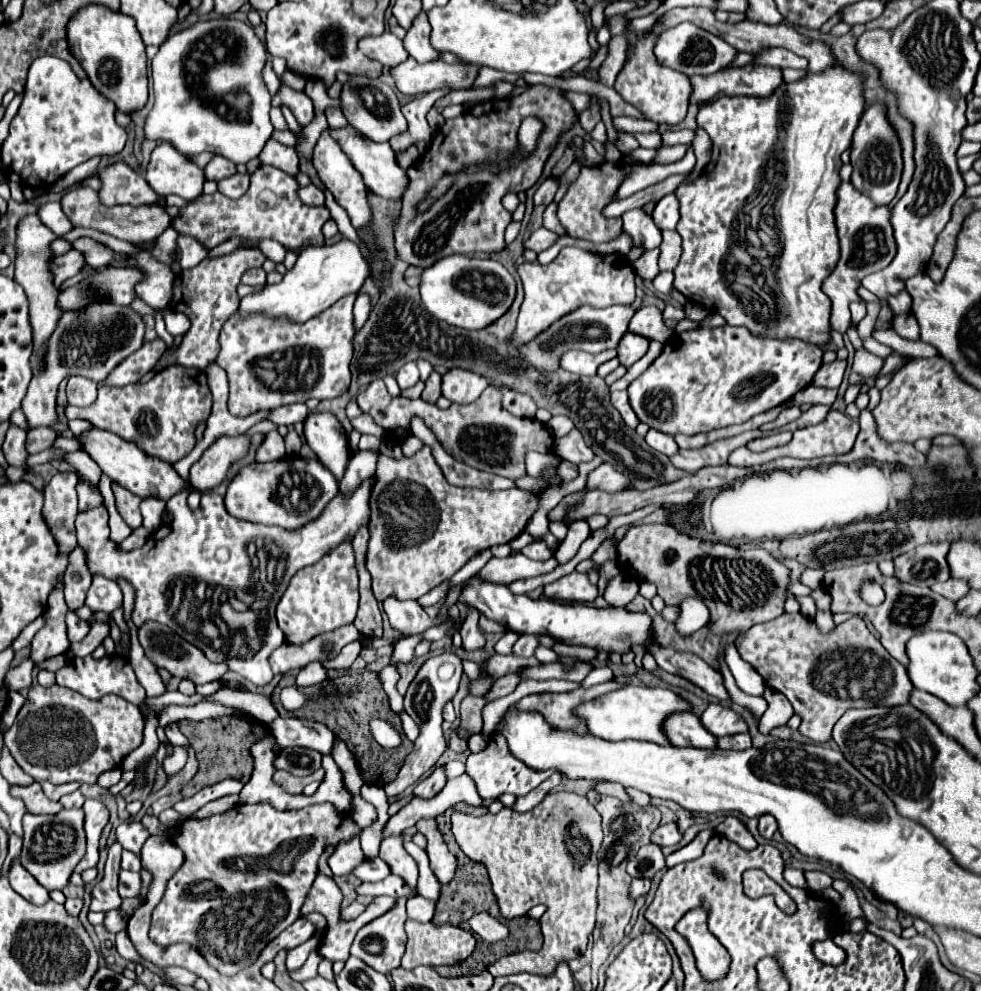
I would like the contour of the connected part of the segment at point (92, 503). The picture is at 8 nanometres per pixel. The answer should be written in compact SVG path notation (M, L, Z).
M77 484L77 494L79 494L79 510L103 506L101 492L97 488L93 488L91 484Z

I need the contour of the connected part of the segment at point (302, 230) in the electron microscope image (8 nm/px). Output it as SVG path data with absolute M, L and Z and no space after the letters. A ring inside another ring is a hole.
M259 166L253 176L251 176L251 186L249 190L237 198L237 200L231 200L219 192L211 194L211 196L205 196L201 194L199 198L191 200L189 206L181 208L181 216L173 220L173 228L179 232L179 234L189 234L193 238L197 238L199 242L203 242L205 246L209 248L215 248L219 244L223 244L225 240L229 240L231 236L241 236L249 242L259 242L261 238L271 238L271 240L277 240L279 244L283 244L285 248L289 250L297 250L303 246L305 240L309 240L311 244L317 244L317 246L323 246L323 224L327 220L331 220L329 216L329 210L327 206L307 206L303 202L299 202L297 198L297 182L293 176L285 174L283 170L277 170L273 166Z

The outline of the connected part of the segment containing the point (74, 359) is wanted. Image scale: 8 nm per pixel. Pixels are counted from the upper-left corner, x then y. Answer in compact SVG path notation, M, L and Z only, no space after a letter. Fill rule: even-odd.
M93 304L81 310L63 312L51 338L45 342L41 372L31 378L29 392L21 402L21 410L25 412L29 426L39 428L57 424L55 396L63 378L85 376L93 382L103 382L113 372L115 366L119 366L129 354L143 346L143 336L145 322L141 314L135 312L131 306Z

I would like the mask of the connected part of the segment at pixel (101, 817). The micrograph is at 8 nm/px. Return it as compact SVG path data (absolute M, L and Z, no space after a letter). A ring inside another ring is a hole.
M99 800L85 802L85 832L87 832L87 854L75 866L75 872L83 872L87 868L95 868L99 862L99 840L105 824L109 822L109 810Z

